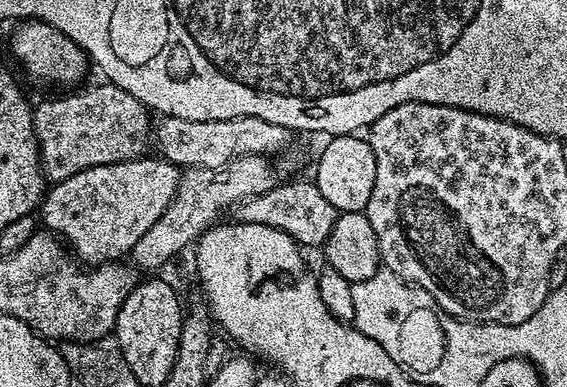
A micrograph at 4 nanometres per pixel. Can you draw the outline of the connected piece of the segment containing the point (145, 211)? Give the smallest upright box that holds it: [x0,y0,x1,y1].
[40,155,180,266]

